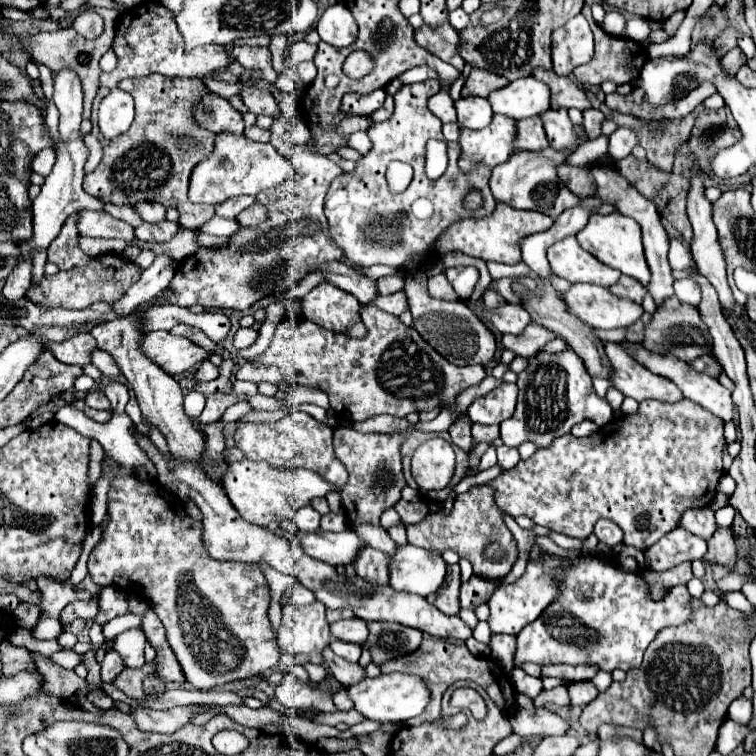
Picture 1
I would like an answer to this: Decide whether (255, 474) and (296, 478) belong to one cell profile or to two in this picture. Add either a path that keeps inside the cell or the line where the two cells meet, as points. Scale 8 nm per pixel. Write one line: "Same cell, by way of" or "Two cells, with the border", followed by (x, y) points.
Same cell, by way of (276, 486)

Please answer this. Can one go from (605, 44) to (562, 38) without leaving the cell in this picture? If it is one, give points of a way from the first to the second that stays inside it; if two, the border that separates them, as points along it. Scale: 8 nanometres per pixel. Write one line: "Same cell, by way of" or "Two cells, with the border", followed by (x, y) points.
Two cells, with the border (572, 77), (573, 71), (577, 67), (587, 64), (593, 58), (594, 55), (594, 35), (591, 31), (588, 19), (581, 12)

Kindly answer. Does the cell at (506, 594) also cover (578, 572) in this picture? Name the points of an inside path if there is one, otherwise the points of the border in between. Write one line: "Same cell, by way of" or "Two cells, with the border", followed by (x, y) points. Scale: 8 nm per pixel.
Two cells, with the border (554, 600), (554, 598), (557, 598), (558, 587), (557, 582), (552, 578), (552, 568), (567, 567), (571, 560)

